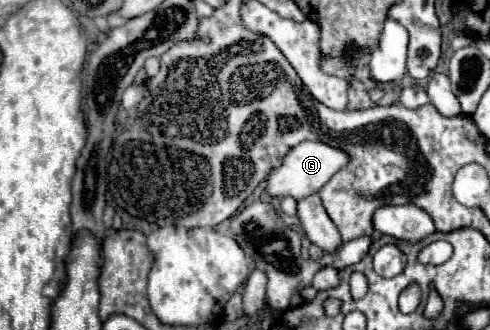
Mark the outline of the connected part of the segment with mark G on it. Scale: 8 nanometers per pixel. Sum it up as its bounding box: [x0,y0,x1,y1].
[266,142,350,200]

